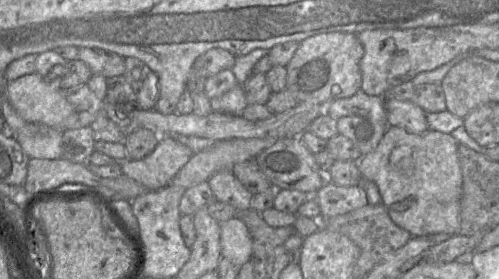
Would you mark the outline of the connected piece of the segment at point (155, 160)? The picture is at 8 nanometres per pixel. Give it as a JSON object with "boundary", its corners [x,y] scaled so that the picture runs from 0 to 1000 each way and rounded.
{"boundary":[[[323,487],[309,538],[293,563],[244,577],[244,624],[299,681],[325,677],[343,656],[387,552],[379,527],[349,491]]]}

